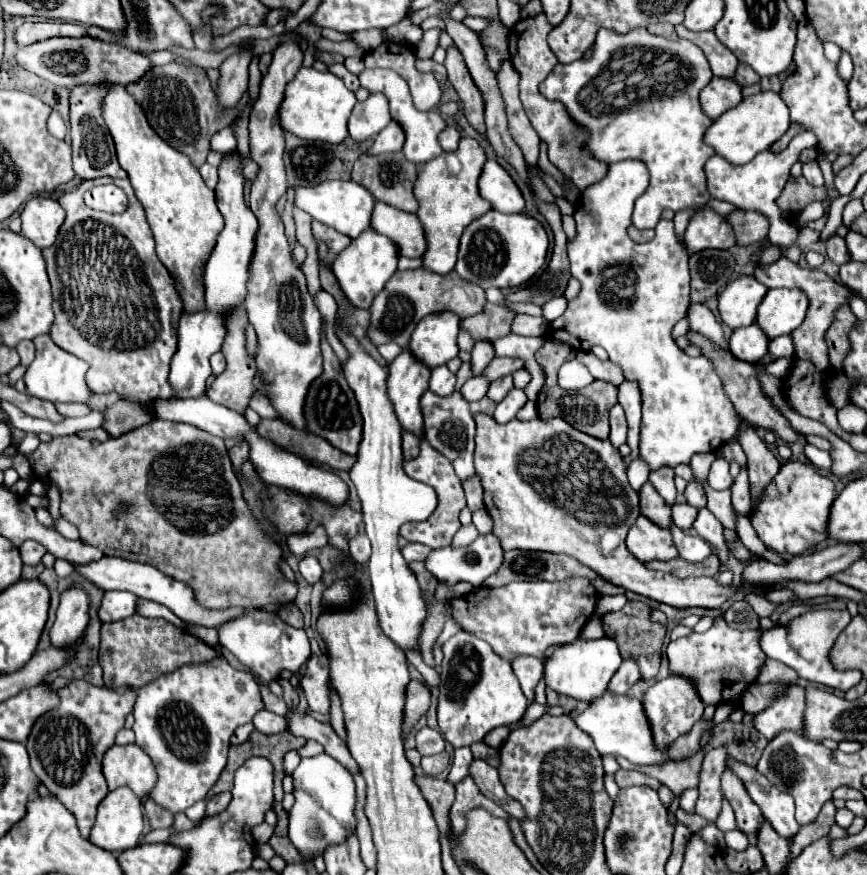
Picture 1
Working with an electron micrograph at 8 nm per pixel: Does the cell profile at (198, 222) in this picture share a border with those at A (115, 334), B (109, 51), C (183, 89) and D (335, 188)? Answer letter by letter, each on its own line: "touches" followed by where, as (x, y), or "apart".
A: touches (155, 245)
B: touches (118, 83)
C: touches (156, 132)
D: apart

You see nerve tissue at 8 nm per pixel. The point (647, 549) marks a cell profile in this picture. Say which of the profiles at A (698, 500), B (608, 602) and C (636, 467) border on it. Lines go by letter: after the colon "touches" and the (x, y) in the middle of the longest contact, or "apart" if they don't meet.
A: apart
B: apart
C: apart

